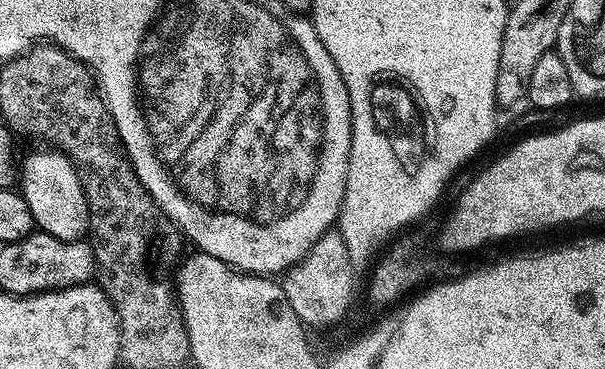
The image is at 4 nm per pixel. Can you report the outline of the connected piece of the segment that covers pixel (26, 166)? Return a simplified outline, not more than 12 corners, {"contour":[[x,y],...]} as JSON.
{"contour":[[57,149],[20,163],[37,230],[82,239],[90,210],[78,170]]}

